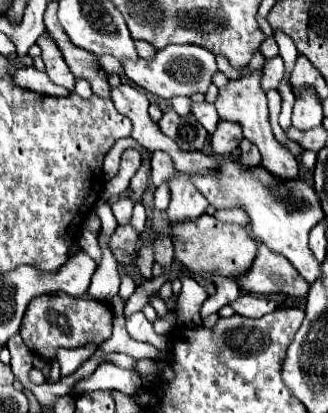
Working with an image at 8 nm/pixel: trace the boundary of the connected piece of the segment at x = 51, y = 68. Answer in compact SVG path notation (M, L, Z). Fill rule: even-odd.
M41 35L37 45L43 51L43 61L45 61L45 67L47 67L47 73L51 77L51 81L57 83L57 85L67 87L69 91L73 91L75 77L73 77L71 69L67 67L67 63L65 63L59 47L55 45L55 41L51 37L47 37L47 35Z

